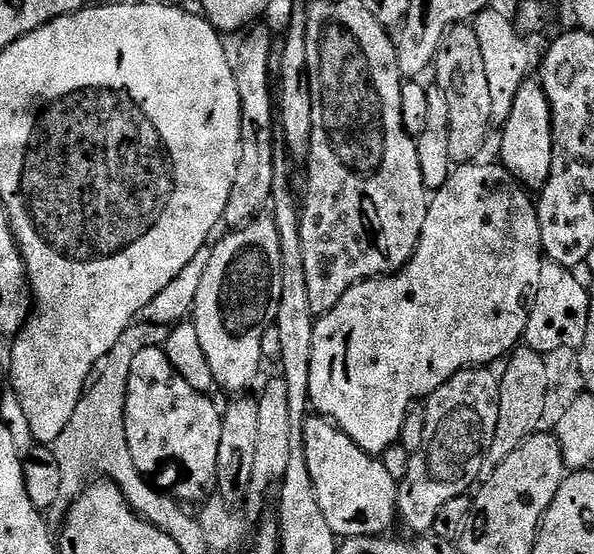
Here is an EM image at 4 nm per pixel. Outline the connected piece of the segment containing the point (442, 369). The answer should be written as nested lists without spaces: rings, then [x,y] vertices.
[[[471,163],[459,166],[449,181],[442,188],[435,190],[434,196],[431,198],[426,223],[412,260],[399,273],[378,277],[371,281],[359,281],[330,312],[323,314],[315,322],[313,353],[307,386],[307,394],[310,398],[312,397],[312,403],[317,408],[315,410],[333,422],[336,428],[342,430],[348,437],[356,435],[366,425],[366,421],[362,417],[388,417],[388,442],[392,446],[397,444],[401,440],[400,432],[403,431],[404,424],[408,421],[408,412],[411,411],[412,404],[419,397],[421,399],[429,398],[432,393],[438,391],[444,383],[463,369],[476,366],[488,367],[494,363],[491,361],[496,361],[499,357],[507,358],[521,344],[528,326],[530,302],[537,296],[540,288],[540,276],[544,270],[545,260],[546,254],[540,230],[540,210],[533,194],[517,181],[516,176],[504,168],[503,164],[476,165]]]

